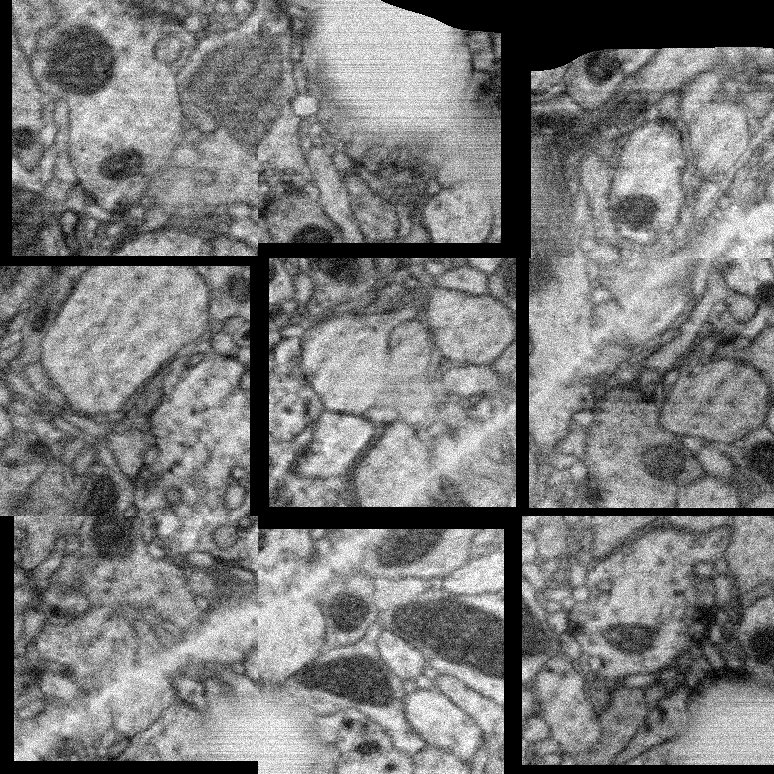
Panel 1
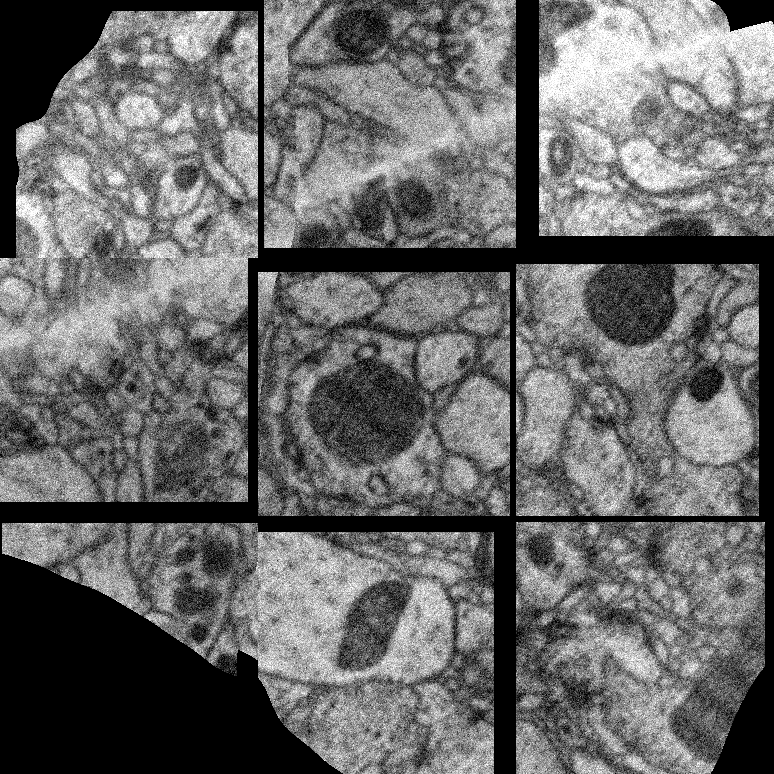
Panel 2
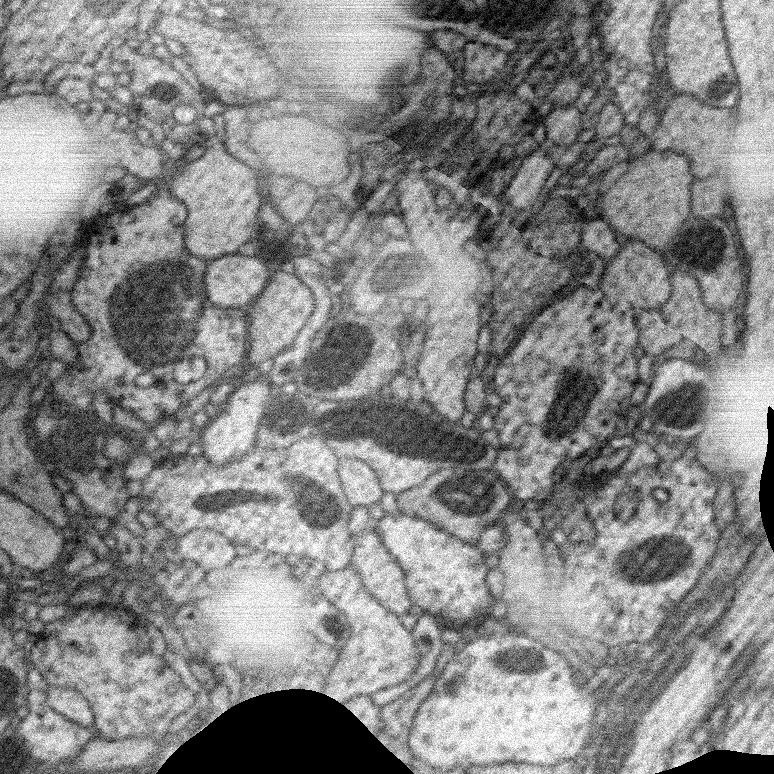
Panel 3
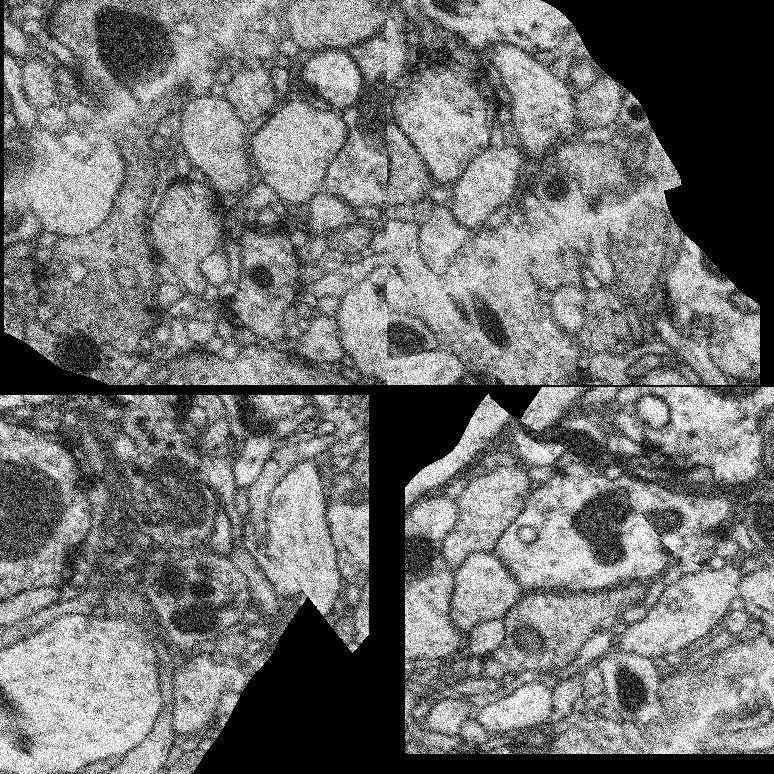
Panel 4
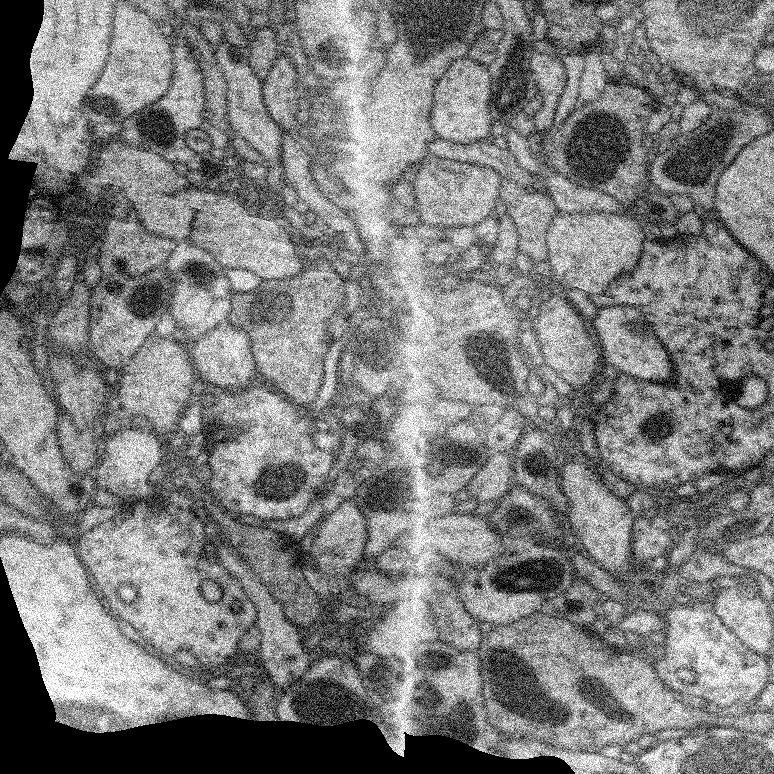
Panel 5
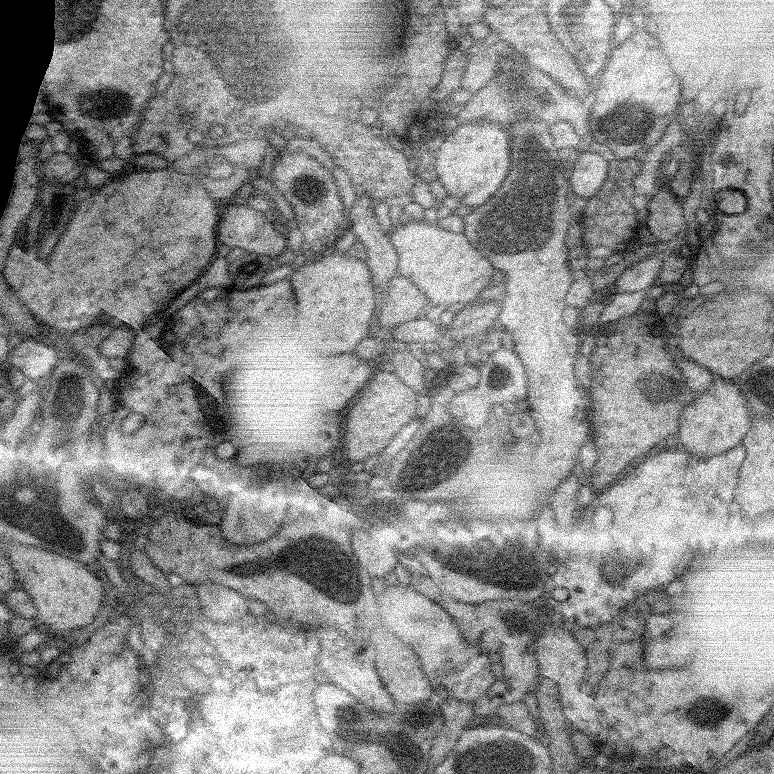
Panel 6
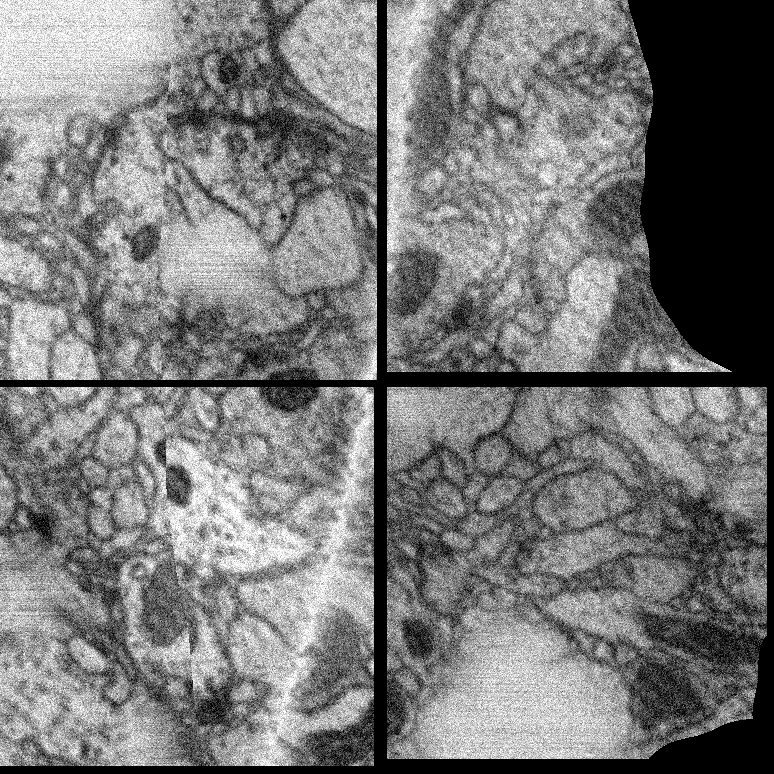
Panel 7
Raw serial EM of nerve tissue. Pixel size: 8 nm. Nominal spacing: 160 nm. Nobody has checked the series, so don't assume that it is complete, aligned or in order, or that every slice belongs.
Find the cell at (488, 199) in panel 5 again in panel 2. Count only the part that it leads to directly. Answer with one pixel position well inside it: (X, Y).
(549, 397)

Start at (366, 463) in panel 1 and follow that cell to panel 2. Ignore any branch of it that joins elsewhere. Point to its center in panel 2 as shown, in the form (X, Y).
(417, 303)

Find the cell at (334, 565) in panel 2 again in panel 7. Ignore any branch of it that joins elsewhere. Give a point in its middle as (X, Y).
(367, 62)

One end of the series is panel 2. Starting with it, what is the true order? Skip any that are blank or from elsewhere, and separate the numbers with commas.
2, 4, 3, 6, 1, 5, 7

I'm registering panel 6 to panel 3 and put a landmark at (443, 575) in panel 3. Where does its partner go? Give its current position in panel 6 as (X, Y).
(452, 668)

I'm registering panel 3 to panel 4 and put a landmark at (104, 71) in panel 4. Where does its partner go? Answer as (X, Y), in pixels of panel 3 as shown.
(448, 109)

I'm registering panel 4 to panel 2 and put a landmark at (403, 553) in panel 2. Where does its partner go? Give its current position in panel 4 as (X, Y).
(380, 257)

